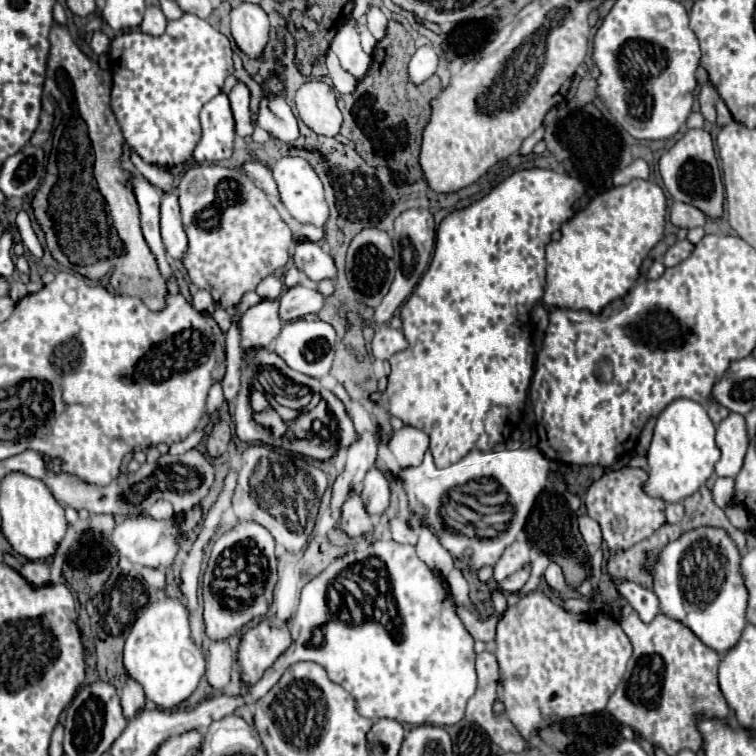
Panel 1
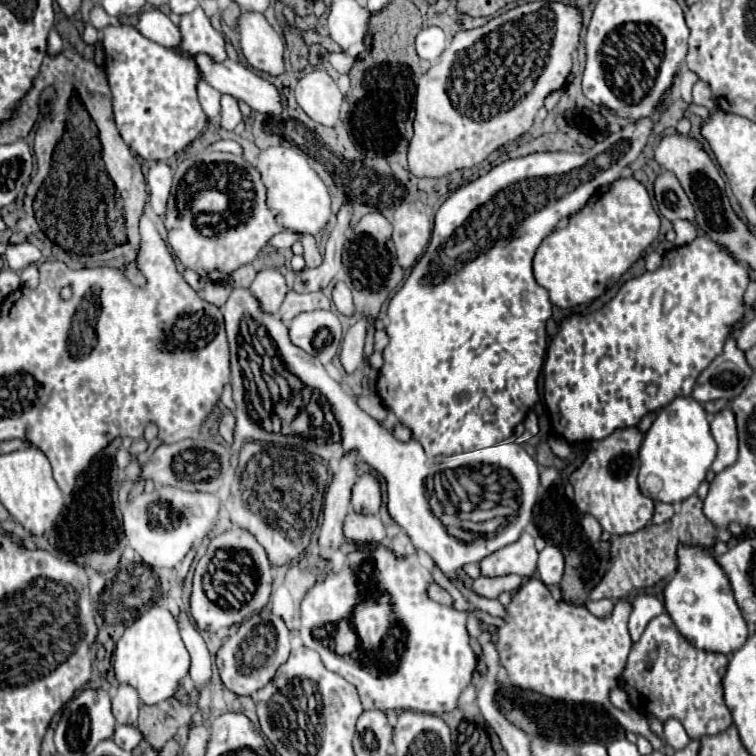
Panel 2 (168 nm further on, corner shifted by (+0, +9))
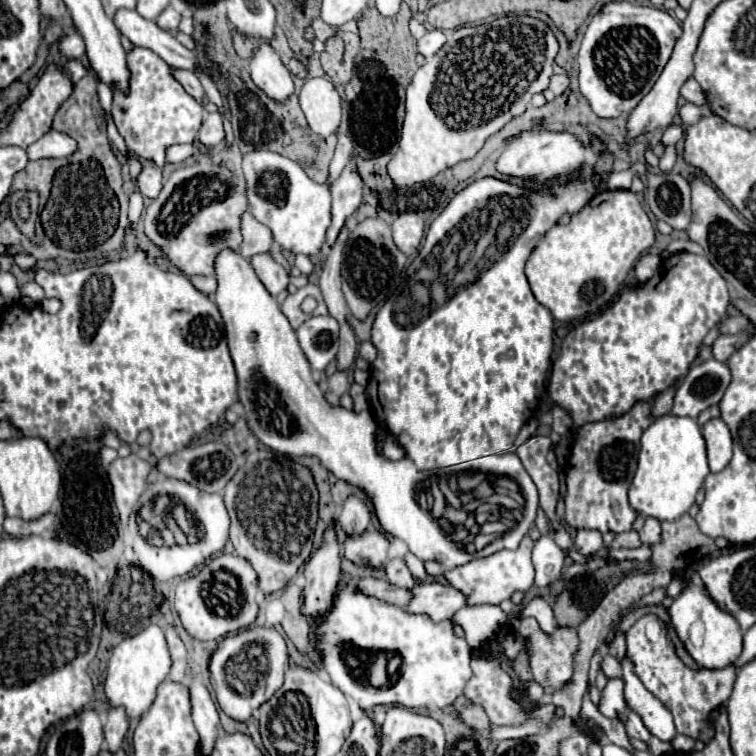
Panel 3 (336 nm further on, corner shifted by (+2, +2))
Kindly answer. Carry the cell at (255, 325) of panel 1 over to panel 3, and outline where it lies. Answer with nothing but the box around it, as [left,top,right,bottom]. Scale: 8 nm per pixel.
[251,254,289,296]

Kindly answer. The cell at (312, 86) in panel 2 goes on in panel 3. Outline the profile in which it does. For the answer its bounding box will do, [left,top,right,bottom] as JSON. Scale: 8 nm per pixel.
[299,78,341,136]

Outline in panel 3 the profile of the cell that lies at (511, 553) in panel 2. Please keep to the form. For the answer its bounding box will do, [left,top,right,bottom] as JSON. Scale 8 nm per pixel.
[443,536,533,606]

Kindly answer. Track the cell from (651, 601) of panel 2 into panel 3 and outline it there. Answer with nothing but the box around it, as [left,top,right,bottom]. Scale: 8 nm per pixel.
[621,660,677,742]

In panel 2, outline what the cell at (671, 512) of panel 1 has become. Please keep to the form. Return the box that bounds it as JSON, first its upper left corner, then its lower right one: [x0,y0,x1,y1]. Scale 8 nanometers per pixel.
[653,503,673,523]

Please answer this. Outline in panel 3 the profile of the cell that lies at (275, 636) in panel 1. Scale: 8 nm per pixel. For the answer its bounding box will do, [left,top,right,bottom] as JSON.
[209,626,287,722]

